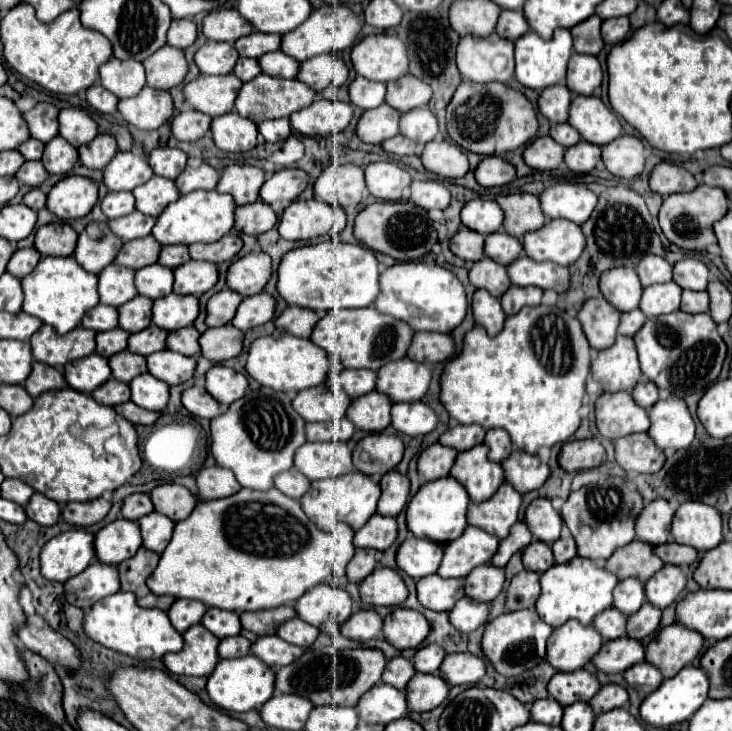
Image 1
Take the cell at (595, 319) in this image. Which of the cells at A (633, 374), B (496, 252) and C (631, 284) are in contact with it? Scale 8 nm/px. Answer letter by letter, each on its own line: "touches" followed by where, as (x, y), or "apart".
A: touches (607, 346)
B: apart
C: touches (610, 303)

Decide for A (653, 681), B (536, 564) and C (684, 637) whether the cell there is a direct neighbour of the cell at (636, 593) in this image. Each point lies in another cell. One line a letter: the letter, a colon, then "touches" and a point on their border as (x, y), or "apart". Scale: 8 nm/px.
A: apart
B: apart
C: apart

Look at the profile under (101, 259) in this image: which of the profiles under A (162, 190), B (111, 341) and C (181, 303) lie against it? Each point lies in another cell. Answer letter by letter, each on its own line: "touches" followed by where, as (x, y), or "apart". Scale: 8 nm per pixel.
A: apart
B: apart
C: apart

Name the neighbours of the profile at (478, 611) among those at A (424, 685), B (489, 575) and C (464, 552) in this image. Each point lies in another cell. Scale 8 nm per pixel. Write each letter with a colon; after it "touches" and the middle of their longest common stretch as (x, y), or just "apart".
A: apart
B: touches (474, 599)
C: apart

